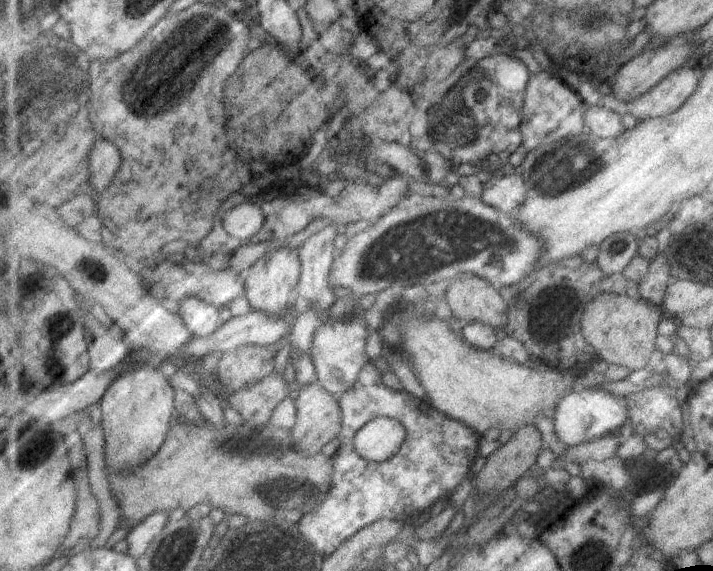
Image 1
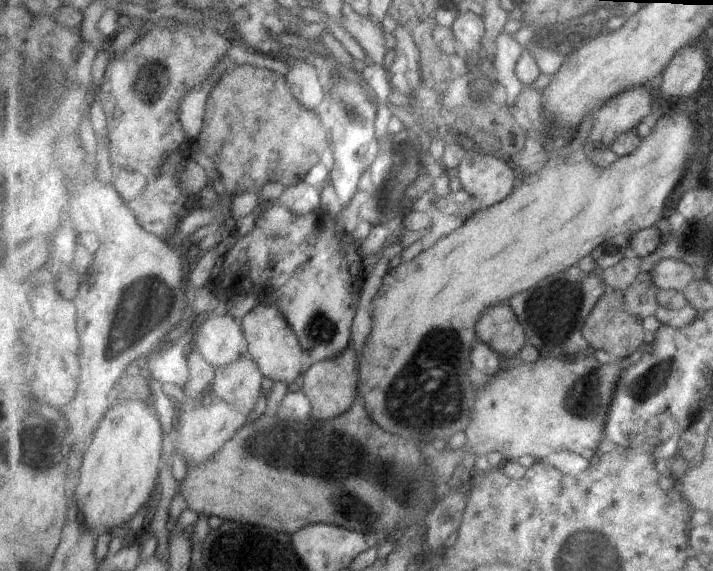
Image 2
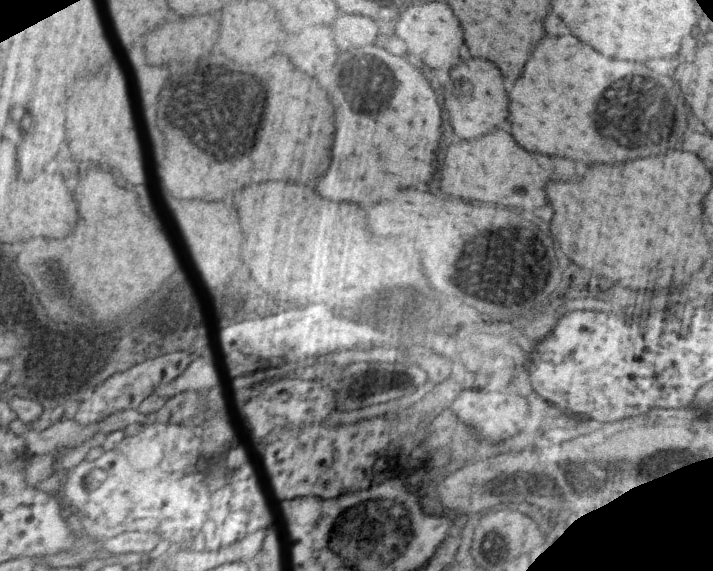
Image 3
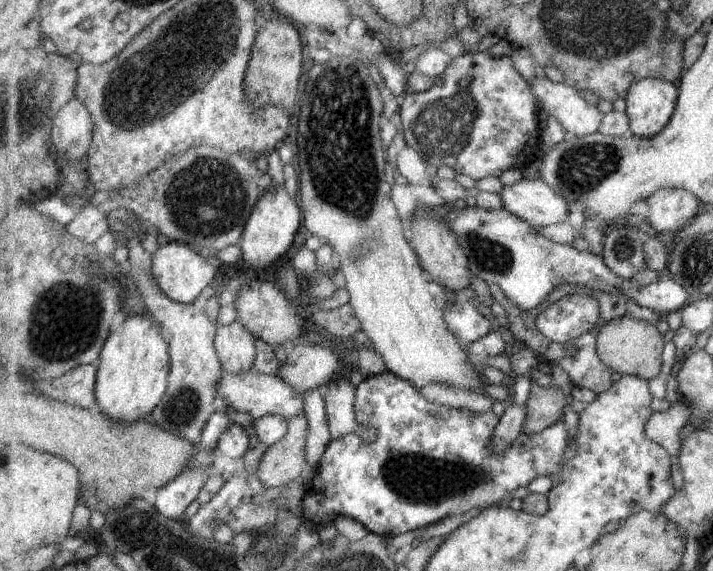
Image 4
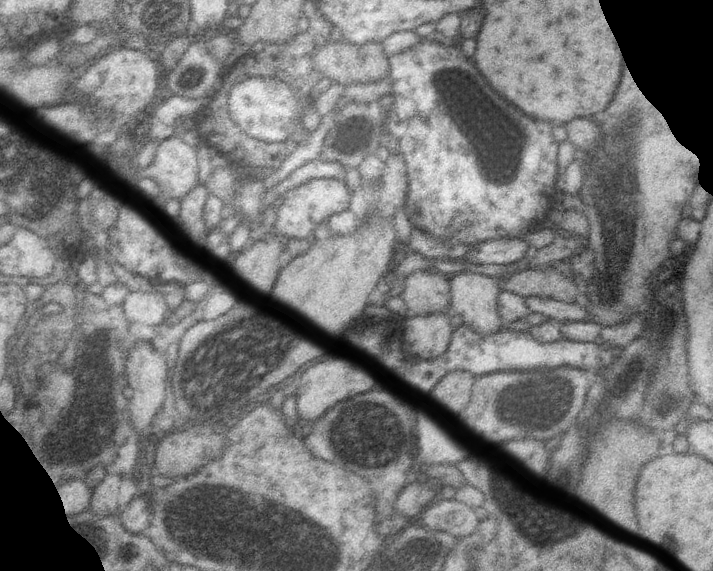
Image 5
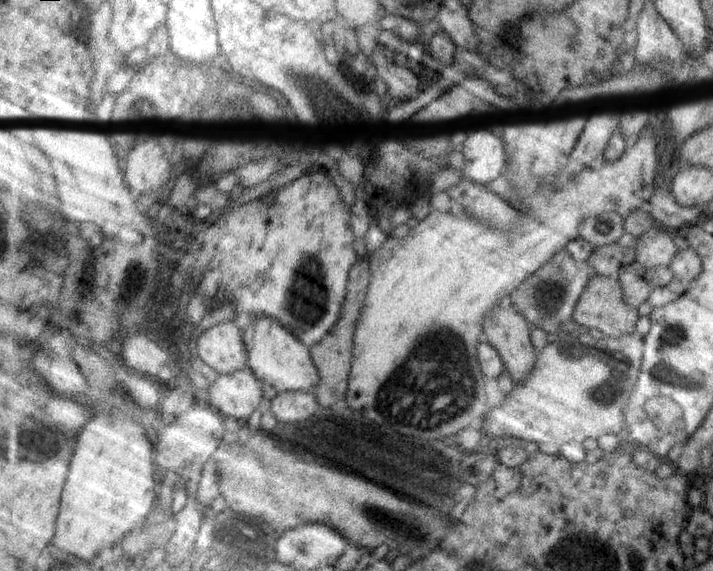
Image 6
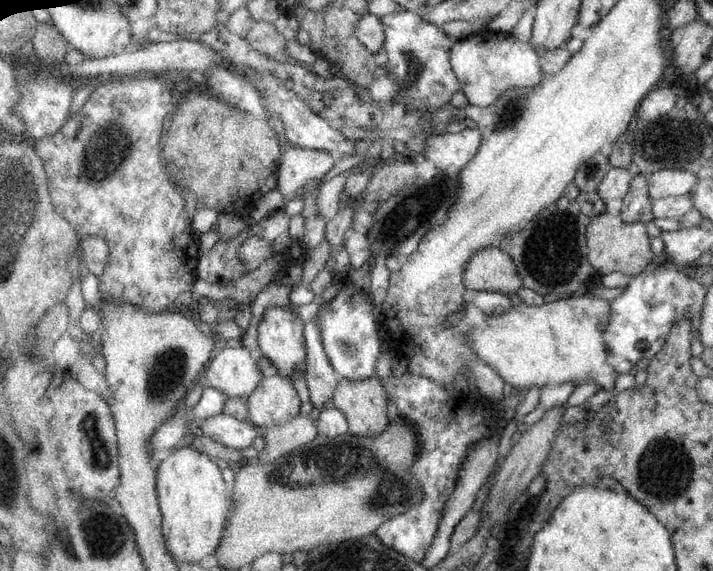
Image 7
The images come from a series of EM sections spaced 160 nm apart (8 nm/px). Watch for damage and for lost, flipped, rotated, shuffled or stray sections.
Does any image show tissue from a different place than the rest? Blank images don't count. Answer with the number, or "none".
3

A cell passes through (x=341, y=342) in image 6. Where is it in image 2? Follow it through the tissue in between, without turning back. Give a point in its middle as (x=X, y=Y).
(x=332, y=384)

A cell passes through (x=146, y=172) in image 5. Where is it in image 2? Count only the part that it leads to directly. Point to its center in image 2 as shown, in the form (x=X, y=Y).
(x=492, y=180)

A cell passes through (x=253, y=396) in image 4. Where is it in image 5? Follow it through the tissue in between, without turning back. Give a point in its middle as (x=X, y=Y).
(x=473, y=297)

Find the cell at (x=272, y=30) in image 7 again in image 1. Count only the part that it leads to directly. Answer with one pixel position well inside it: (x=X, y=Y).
(x=321, y=8)

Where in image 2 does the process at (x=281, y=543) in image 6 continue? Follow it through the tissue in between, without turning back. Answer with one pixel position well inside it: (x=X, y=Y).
(x=325, y=550)

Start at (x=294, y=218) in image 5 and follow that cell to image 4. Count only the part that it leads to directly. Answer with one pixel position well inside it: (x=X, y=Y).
(x=465, y=319)

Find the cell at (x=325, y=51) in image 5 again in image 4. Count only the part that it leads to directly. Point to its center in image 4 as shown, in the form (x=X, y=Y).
(x=545, y=407)

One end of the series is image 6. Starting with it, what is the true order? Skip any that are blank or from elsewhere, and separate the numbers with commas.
6, 2, 7, 1, 4, 5

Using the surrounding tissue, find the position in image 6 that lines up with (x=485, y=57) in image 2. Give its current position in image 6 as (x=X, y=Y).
(x=486, y=80)

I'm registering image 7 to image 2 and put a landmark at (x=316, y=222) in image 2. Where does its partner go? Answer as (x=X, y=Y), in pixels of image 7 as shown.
(x=298, y=238)

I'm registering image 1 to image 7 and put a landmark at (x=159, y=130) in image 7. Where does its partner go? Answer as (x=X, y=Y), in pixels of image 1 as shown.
(x=217, y=76)

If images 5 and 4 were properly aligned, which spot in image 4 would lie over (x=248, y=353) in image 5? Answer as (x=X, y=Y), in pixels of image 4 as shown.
(x=334, y=133)

